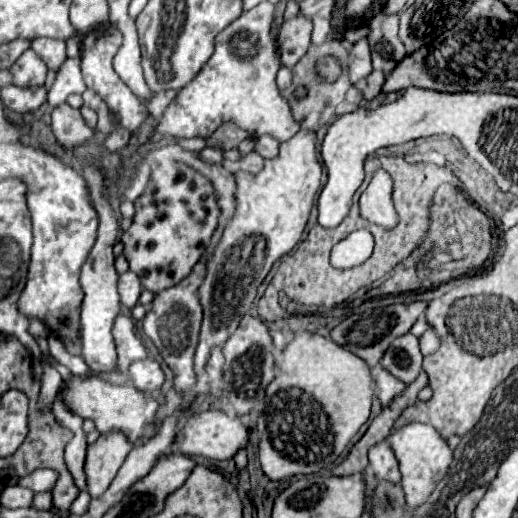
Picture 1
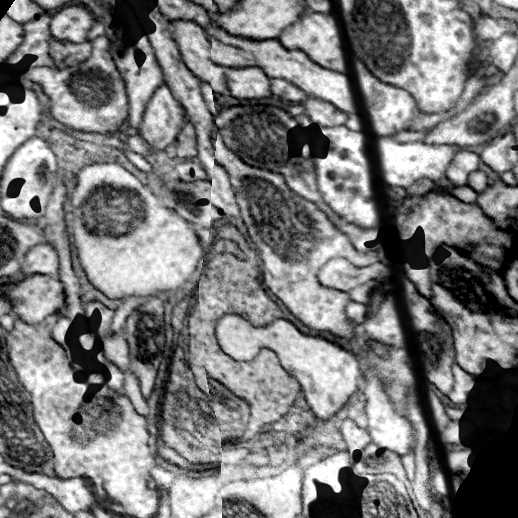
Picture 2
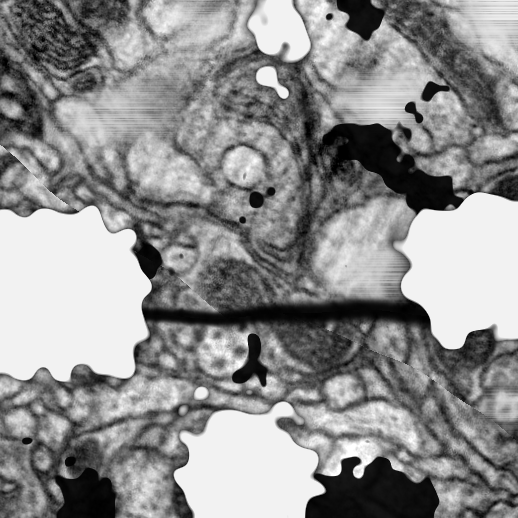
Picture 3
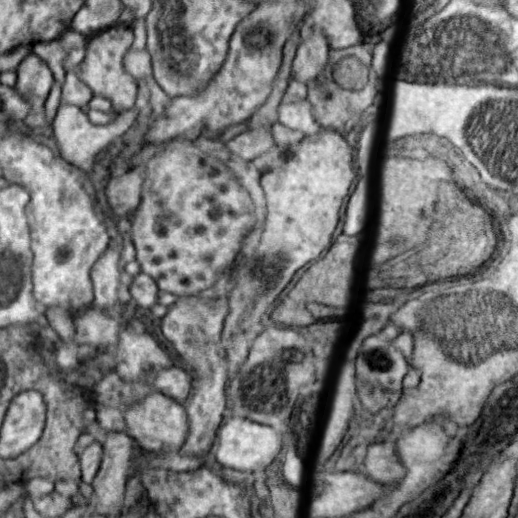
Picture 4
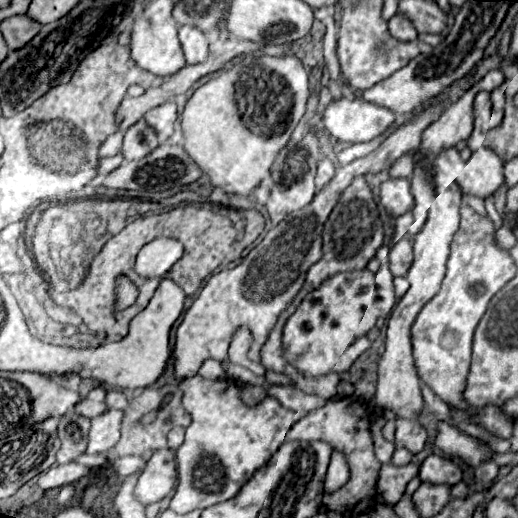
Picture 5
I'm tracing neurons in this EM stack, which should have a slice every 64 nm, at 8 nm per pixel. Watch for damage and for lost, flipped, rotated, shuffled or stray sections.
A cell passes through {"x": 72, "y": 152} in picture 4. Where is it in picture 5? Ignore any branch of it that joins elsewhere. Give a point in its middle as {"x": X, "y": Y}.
{"x": 409, "y": 435}

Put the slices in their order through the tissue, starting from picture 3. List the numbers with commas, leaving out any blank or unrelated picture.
3, 2, 5, 1, 4

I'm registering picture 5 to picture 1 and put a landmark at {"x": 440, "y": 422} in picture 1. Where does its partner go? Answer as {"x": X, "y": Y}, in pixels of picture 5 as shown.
{"x": 124, "y": 63}

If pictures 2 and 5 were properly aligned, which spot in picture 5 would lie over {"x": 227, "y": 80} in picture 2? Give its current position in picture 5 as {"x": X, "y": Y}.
{"x": 399, "y": 182}

